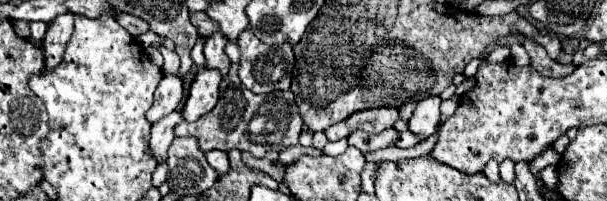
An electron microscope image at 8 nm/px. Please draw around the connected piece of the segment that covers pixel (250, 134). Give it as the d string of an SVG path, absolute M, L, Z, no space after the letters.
M238 64L230 66L228 76L220 84L218 104L204 114L196 122L182 122L174 128L176 136L194 136L198 138L198 148L202 152L210 150L248 150L256 158L262 158L268 150L280 152L284 146L298 144L298 136L302 132L302 118L298 114L298 106L294 102L294 94L288 92L270 92L270 94L254 94L238 80Z

